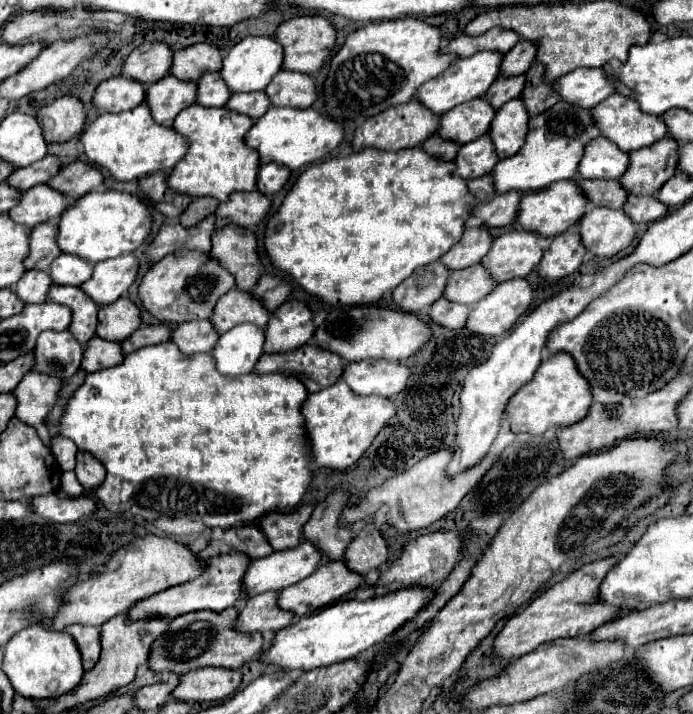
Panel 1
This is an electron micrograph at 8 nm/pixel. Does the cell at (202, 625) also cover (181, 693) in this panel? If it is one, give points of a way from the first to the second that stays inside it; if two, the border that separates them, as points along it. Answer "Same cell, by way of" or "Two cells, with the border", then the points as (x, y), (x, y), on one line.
Two cells, with the border (180, 675), (187, 674), (192, 670), (199, 670), (200, 668), (207, 667), (222, 667), (231, 668), (234, 670), (241, 670)

